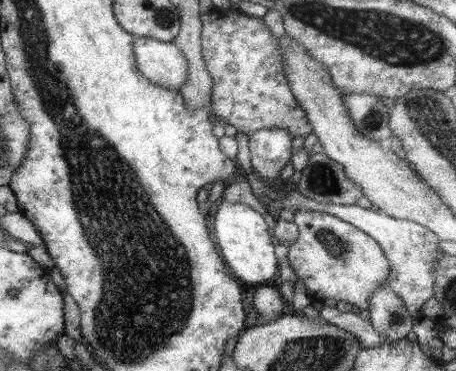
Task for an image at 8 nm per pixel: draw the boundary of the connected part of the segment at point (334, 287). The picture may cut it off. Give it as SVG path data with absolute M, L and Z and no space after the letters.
M300 209L293 214L292 222L298 232L296 240L288 247L287 261L288 265L293 268L297 279L303 283L308 298L345 301L345 303L350 303L356 311L359 310L361 314L365 315L369 307L367 303L369 296L385 284L390 271L379 244L362 231L355 229L350 223L345 223L343 220L321 211Z

